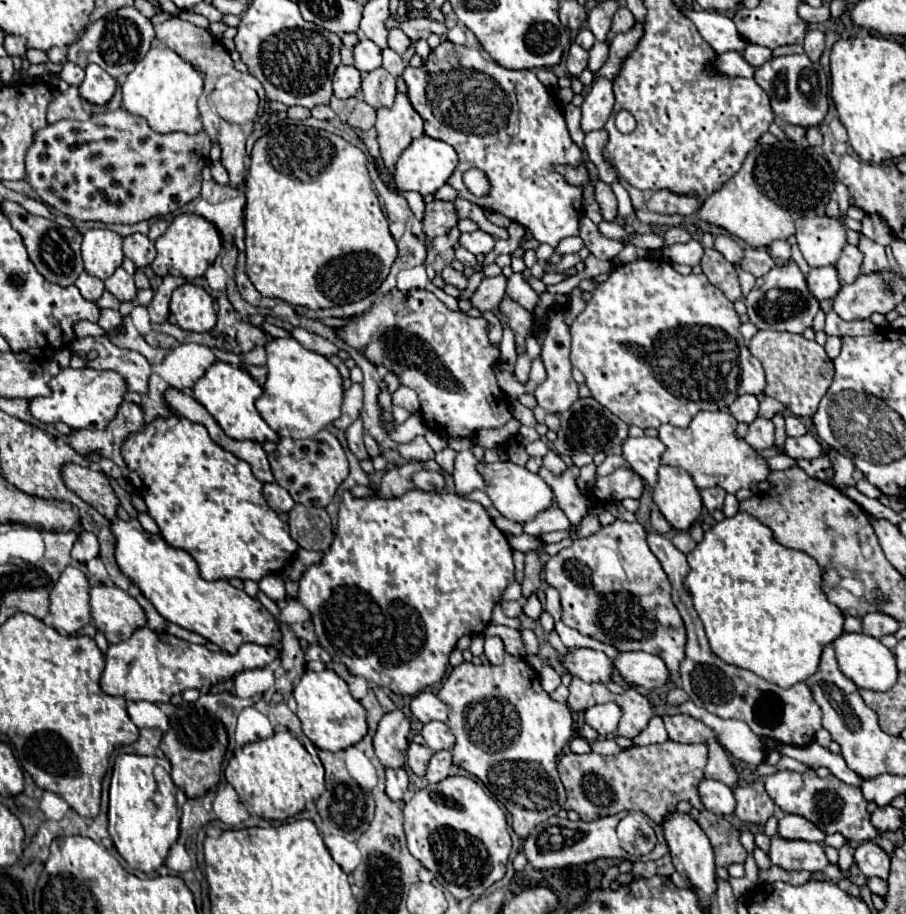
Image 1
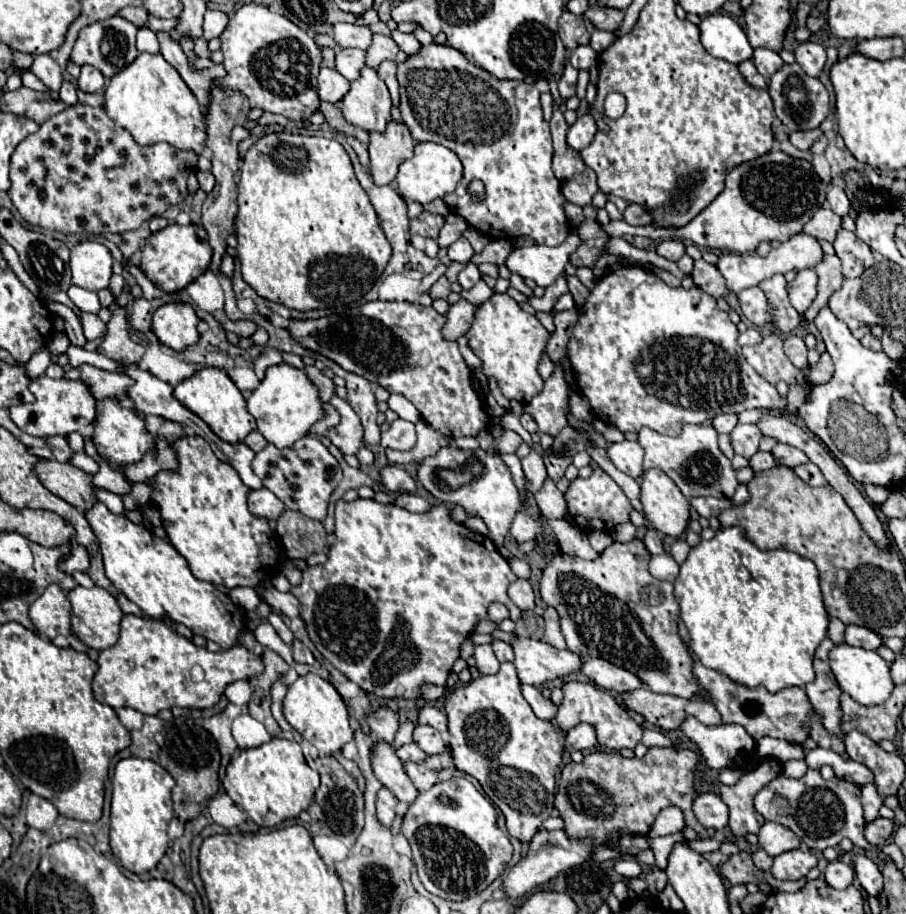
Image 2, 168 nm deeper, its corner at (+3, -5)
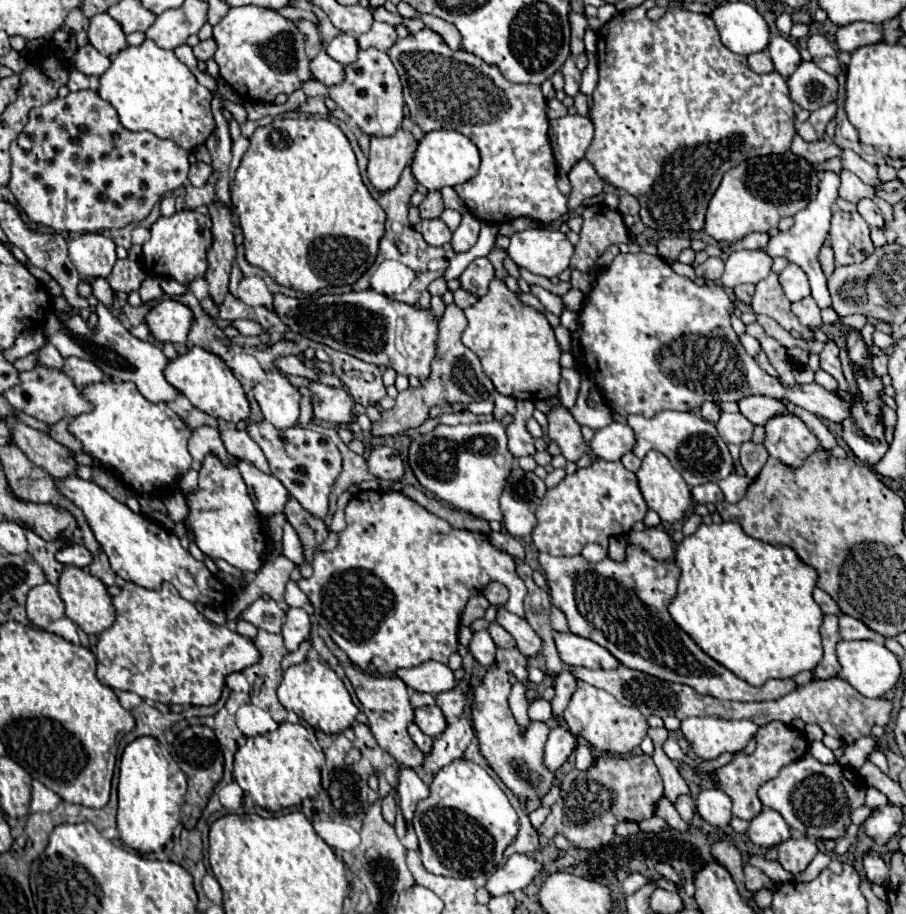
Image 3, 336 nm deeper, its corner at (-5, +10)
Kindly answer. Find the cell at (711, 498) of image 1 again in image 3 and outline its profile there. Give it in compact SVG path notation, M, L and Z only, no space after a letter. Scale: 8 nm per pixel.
M701 484L701 486L693 486L691 488L691 496L697 504L717 504L723 500L723 492L717 484Z

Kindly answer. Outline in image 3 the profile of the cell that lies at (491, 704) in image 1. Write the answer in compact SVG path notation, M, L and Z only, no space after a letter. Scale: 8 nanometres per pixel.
M497 650L497 662L491 666L483 678L483 682L475 688L473 702L473 728L481 744L481 754L487 758L497 776L513 790L517 798L539 796L543 798L553 784L553 774L543 764L543 748L547 742L549 728L543 722L531 722L525 734L519 734L519 726L509 708L509 672L513 672L519 680L527 682L527 660L517 650Z

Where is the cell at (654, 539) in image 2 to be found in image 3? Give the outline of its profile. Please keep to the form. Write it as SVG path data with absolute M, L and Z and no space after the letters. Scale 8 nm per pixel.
M645 528L643 532L629 532L627 542L643 548L651 558L665 562L673 558L673 542L663 528Z

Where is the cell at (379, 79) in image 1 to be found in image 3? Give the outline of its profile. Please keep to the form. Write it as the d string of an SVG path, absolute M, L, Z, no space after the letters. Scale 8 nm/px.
M377 48L361 50L357 60L353 64L347 64L343 70L345 78L341 84L329 88L329 98L349 116L351 122L361 128L363 134L393 136L401 128L405 100L401 92L401 80L387 52L381 52Z

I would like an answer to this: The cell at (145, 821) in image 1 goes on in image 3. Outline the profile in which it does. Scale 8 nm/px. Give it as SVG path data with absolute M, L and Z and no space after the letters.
M141 736L127 744L119 764L118 809L119 838L139 854L161 852L179 824L181 804L187 791L187 778L171 758L167 746L151 736Z

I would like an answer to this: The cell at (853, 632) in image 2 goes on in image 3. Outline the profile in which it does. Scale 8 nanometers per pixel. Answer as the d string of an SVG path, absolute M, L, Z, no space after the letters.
M847 614L839 616L839 634L843 640L875 640L875 642L883 640L879 634L869 630L863 622L859 622Z

